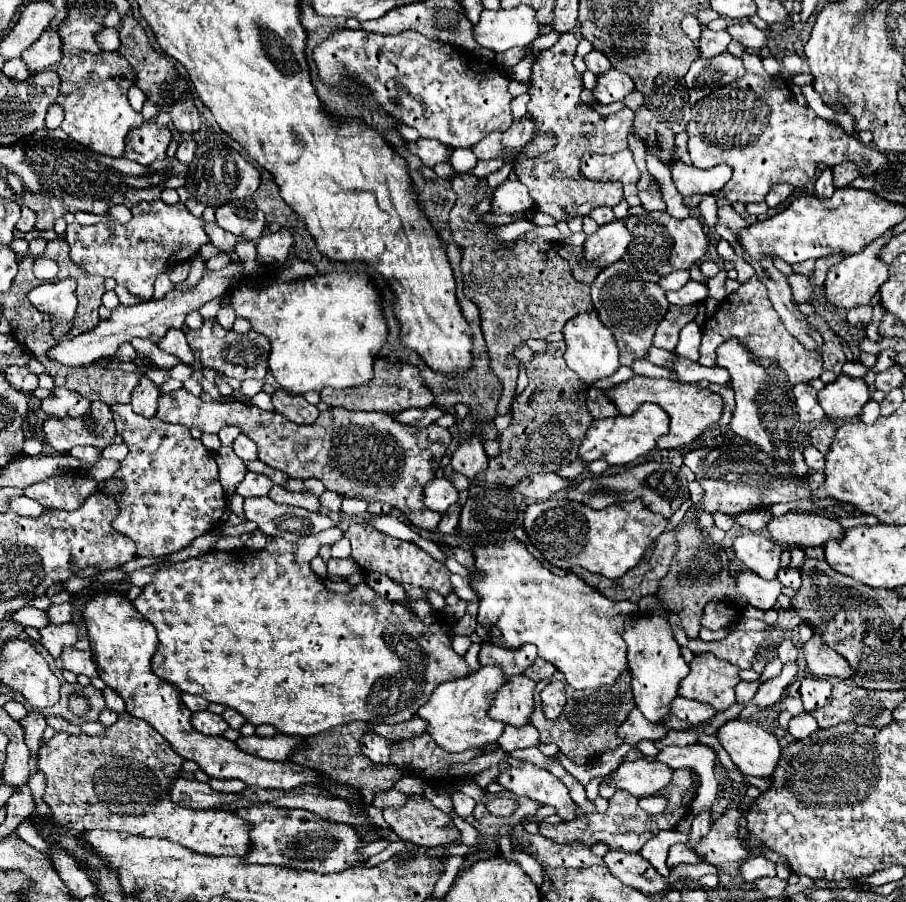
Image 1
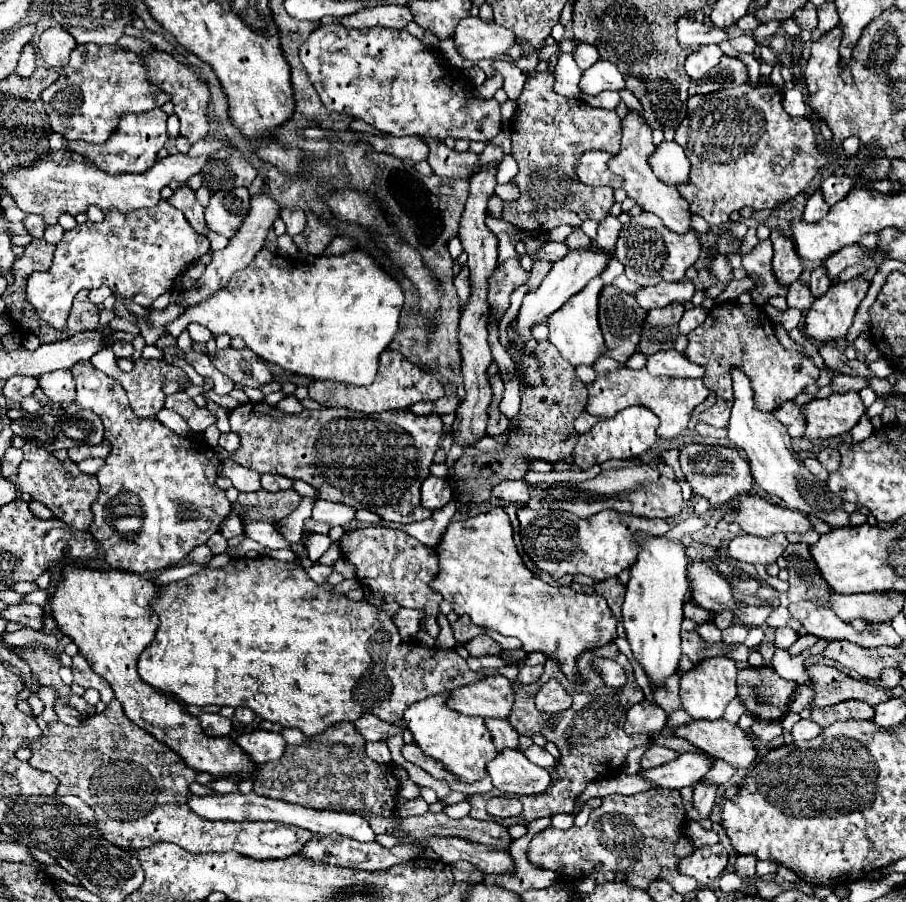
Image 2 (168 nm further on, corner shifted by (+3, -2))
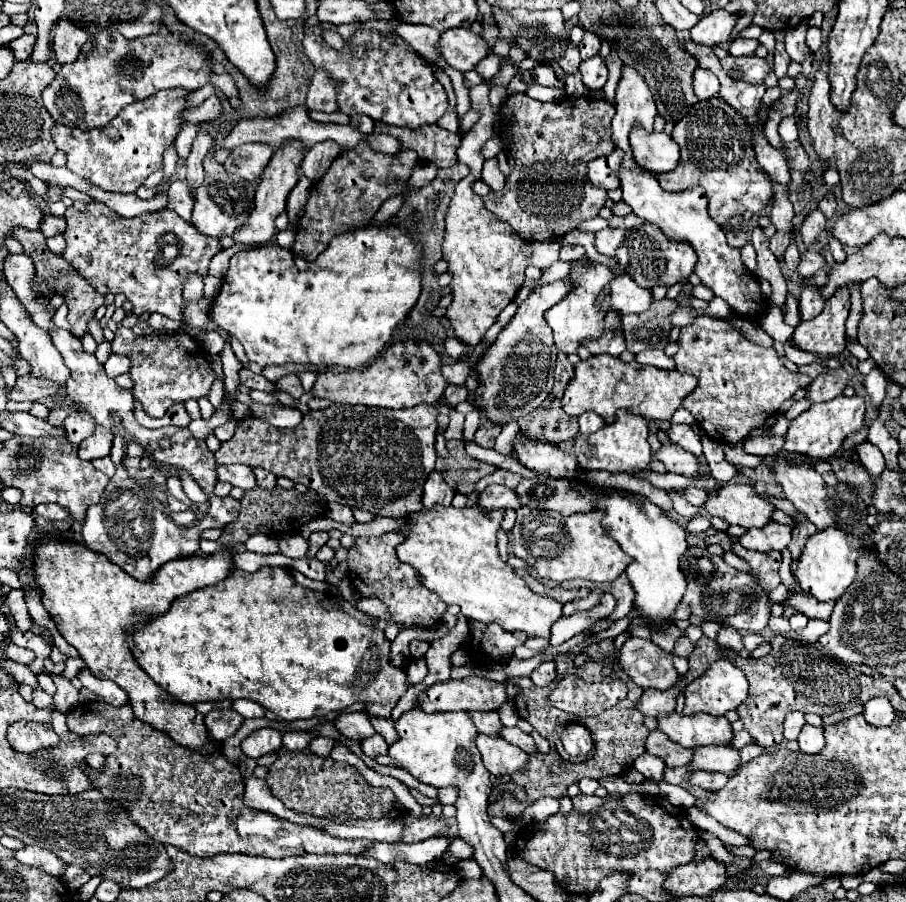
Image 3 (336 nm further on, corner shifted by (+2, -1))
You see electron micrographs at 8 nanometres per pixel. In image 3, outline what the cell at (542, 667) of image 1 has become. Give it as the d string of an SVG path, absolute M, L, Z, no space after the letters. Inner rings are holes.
M543 662L541 666L537 666L533 672L531 672L531 680L535 686L547 686L551 680L555 680L555 664L553 662Z

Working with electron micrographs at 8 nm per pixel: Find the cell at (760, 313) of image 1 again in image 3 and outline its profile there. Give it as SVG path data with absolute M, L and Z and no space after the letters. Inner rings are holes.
M697 316L693 324L681 328L679 346L681 346L679 352L673 356L677 364L675 370L683 374L691 374L699 380L699 388L695 388L695 392L691 392L687 400L683 400L683 408L687 408L695 416L699 426L707 432L707 436L717 442L735 444L743 440L751 428L765 424L765 420L771 418L783 406L783 402L791 398L799 388L809 386L813 382L813 378L807 374L787 370L773 348L763 348L747 340L741 334L741 330L737 330L733 324L721 318L717 320L711 316Z

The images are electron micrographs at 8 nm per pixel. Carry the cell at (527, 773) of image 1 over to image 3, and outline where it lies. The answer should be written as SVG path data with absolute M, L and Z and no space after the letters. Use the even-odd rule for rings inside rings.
M479 736L477 740L477 748L483 756L483 764L485 768L493 774L493 776L511 776L515 772L527 772L527 764L529 764L529 756L515 748L513 744L507 744L507 740L503 738L491 738L491 736Z

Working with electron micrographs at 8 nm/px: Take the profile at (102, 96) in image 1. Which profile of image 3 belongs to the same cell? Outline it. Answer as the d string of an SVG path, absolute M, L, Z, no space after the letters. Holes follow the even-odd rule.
M99 32L81 46L77 62L61 66L55 80L43 90L43 104L57 124L93 130L107 126L127 104L169 88L193 92L209 84L209 76L207 56L187 36L151 34L127 40L117 32Z

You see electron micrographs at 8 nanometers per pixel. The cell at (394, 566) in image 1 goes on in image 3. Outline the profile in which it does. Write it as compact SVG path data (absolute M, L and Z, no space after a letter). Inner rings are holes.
M385 532L381 536L355 538L355 544L349 548L349 556L347 556L349 578L363 596L375 596L383 600L395 622L401 622L403 626L431 628L441 620L441 616L447 610L447 604L439 598L439 594L427 590L423 582L419 582L419 576L411 566L399 562L395 548L403 540L405 536L401 532Z

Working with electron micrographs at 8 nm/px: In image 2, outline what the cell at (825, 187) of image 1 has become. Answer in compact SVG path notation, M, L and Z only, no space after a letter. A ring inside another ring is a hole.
M816 191L816 193L808 199L808 203L806 203L806 209L804 209L802 219L808 221L808 223L816 223L816 221L820 221L822 217L826 217L828 209L830 209L830 207L826 205L826 201L824 201L824 197L822 197L822 191Z

